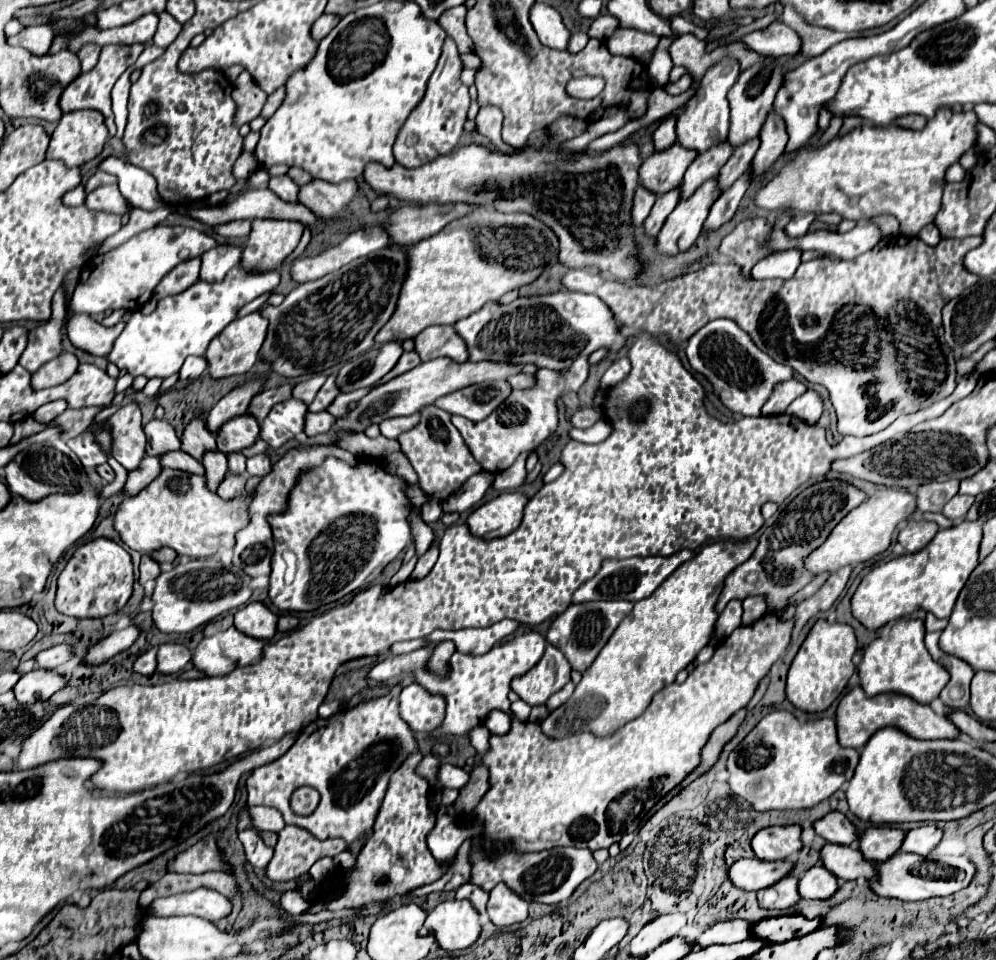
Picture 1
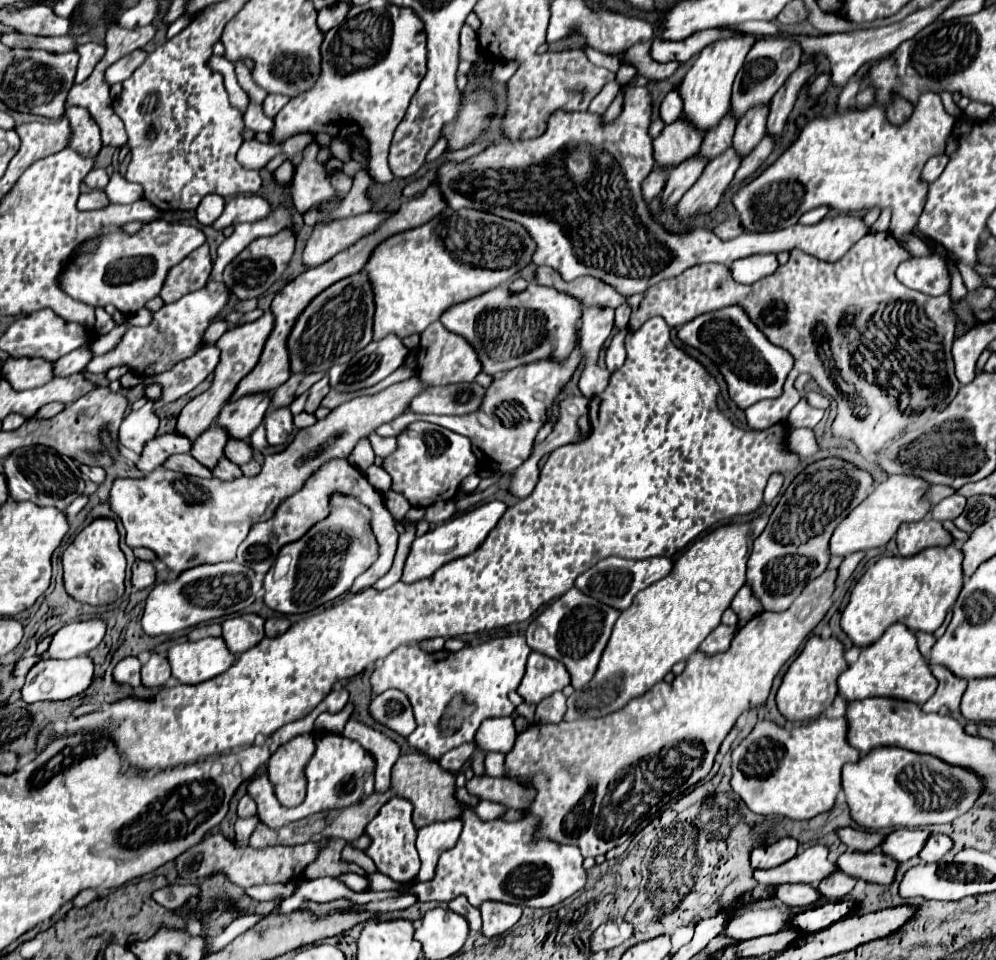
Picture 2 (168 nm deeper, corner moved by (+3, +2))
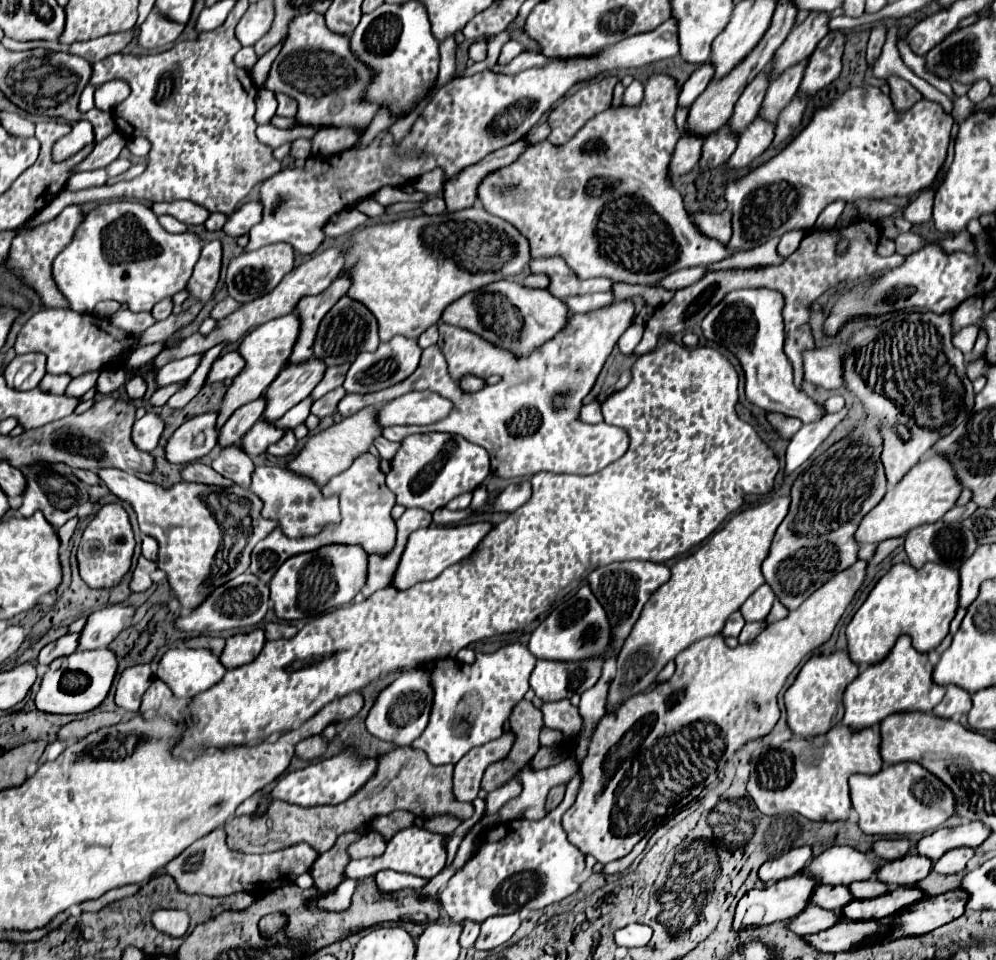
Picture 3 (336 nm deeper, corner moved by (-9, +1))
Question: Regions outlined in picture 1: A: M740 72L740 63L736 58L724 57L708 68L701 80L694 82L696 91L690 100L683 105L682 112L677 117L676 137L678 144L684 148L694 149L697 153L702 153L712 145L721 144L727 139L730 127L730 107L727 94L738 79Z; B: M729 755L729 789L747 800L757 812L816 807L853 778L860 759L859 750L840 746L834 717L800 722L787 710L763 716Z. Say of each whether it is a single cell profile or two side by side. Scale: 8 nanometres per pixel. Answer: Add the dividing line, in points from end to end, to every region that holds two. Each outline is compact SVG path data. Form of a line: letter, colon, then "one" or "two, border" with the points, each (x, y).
A: one
B: one

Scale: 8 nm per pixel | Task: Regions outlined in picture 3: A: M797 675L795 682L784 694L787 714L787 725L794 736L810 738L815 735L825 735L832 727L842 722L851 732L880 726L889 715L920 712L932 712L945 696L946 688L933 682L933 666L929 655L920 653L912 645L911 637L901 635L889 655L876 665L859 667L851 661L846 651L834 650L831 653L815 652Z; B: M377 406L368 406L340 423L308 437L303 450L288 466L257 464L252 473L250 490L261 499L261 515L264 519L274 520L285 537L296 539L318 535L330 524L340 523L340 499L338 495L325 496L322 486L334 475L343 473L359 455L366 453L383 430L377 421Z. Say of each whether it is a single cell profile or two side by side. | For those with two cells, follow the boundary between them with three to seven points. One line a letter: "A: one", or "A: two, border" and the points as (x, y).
A: two, border (861, 669), (844, 689), (841, 698), (843, 705), (842, 721)
B: two, border (287, 468), (309, 476), (321, 486)

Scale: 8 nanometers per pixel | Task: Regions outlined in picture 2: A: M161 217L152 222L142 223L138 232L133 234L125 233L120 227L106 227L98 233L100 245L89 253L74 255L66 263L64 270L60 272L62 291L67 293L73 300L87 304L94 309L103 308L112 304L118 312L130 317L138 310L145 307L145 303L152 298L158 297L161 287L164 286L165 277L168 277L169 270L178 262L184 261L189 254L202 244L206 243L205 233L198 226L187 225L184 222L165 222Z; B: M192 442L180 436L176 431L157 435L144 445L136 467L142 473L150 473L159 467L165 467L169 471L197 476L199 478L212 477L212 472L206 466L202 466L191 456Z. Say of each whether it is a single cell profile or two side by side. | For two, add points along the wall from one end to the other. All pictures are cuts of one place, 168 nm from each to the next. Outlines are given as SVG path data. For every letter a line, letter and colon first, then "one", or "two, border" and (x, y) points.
A: one
B: two, border (189, 452), (173, 453), (162, 466)

